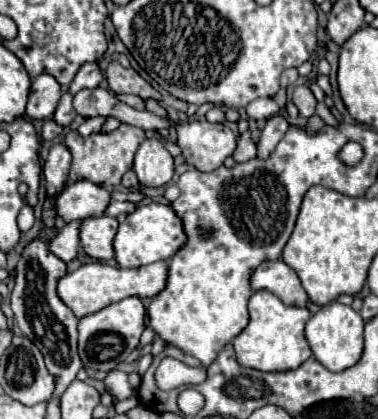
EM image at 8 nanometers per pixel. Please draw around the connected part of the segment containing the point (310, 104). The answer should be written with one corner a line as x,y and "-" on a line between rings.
297,86
297,88
293,90
293,98
291,98
291,100
293,100
293,104
297,106
299,116
309,118
309,116
313,116
313,114
315,114
317,100
315,100
313,92
309,90
309,86

